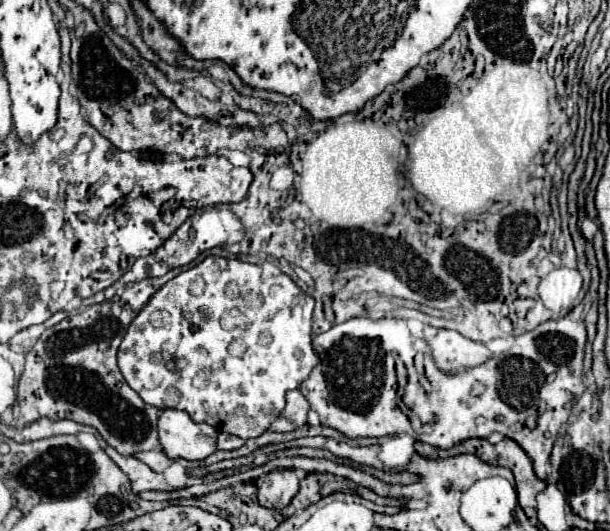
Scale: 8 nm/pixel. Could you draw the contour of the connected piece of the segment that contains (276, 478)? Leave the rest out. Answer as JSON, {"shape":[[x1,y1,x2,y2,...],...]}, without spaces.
{"shape":[[278,468,256,480,258,502,264,508,282,510,298,494,298,476,290,468]]}

